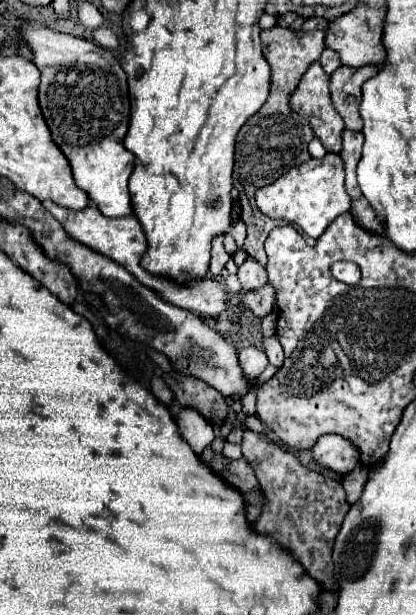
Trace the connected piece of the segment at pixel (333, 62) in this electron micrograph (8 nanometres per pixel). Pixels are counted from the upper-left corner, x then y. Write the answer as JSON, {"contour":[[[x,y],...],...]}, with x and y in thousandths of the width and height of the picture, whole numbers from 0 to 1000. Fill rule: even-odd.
{"contour":[[[786,78],[786,81],[776,85],[776,91],[767,94],[767,101],[776,104],[776,114],[781,114],[786,120],[800,120],[815,107],[825,107],[825,104],[820,104],[815,88],[810,88],[810,85],[800,85],[796,78]]]}

